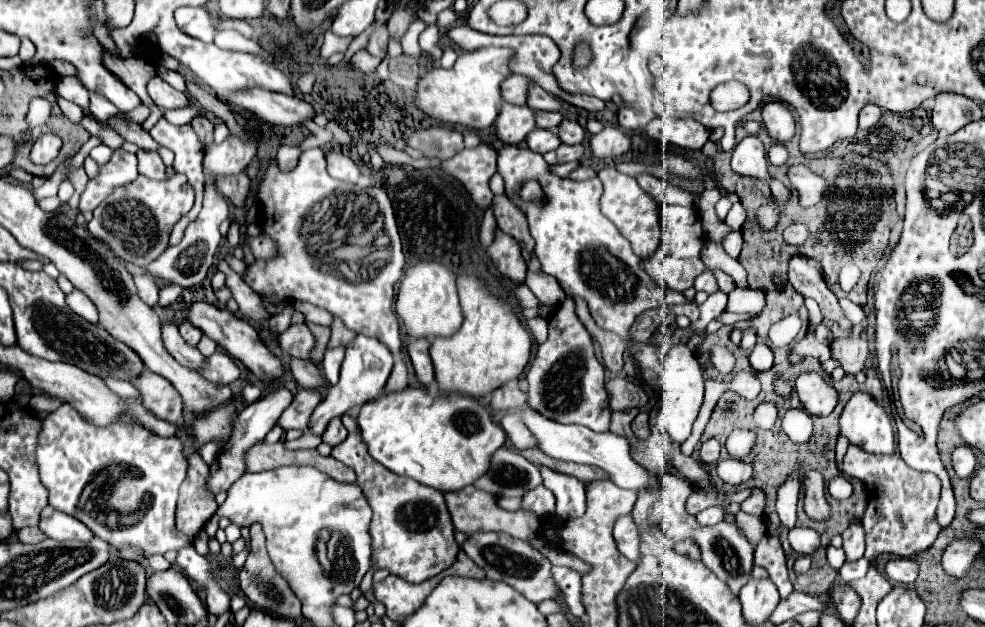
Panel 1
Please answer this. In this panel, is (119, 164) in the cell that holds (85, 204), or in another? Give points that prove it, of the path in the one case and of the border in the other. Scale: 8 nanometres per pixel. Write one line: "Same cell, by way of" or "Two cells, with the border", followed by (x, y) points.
Same cell, by way of (95, 190)

